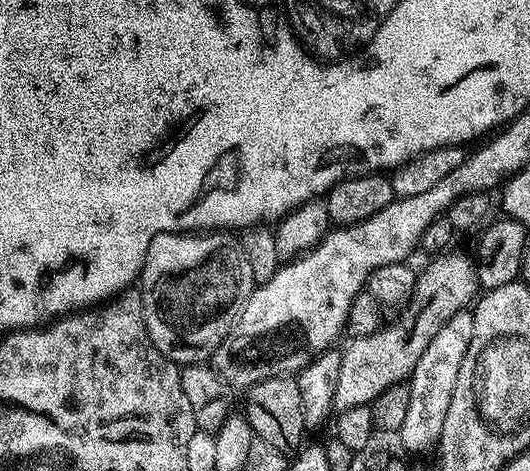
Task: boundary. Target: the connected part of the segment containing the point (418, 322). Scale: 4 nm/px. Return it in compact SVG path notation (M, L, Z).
M446 253L437 256L430 266L414 278L414 289L410 300L402 306L394 322L383 324L381 329L372 335L353 338L347 349L341 350L340 376L336 379L336 395L334 408L345 411L352 407L370 405L378 398L380 391L388 391L388 387L403 384L414 374L416 363L420 363L420 355L432 343L448 323L448 319L459 316L466 304L479 296L480 286L475 264L460 253Z

